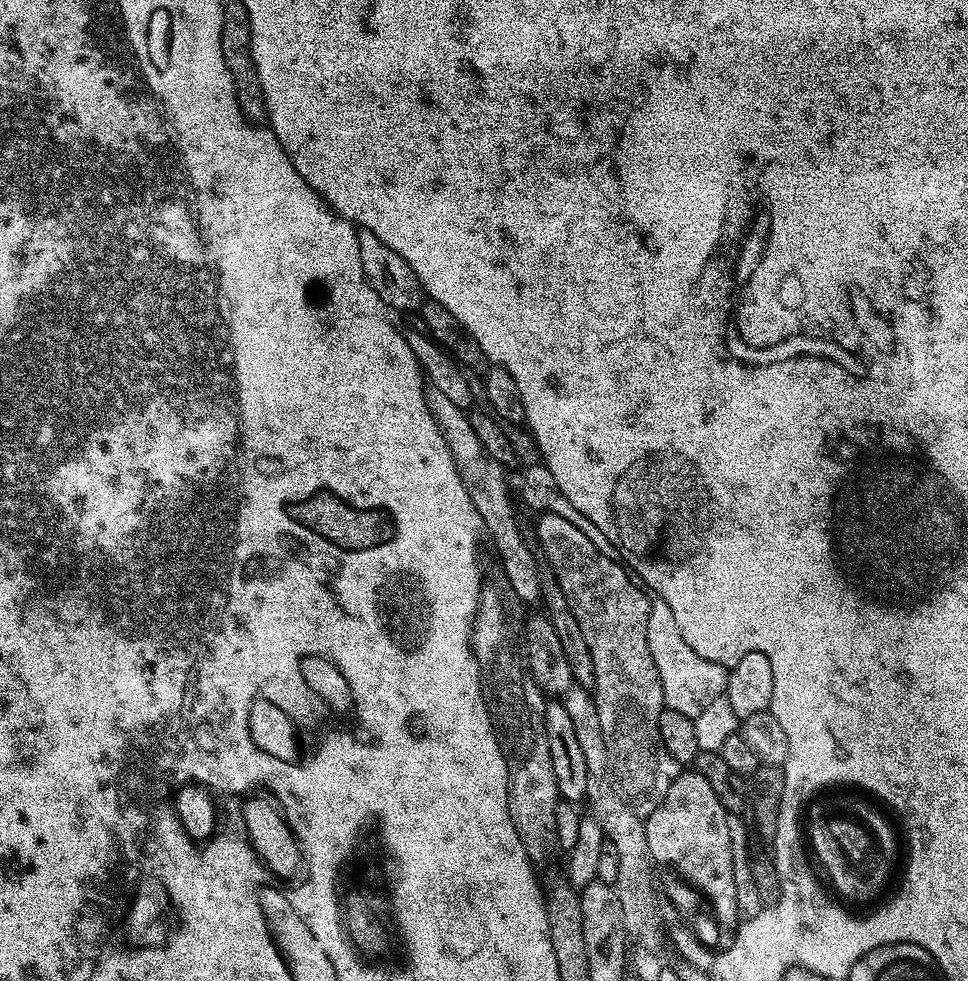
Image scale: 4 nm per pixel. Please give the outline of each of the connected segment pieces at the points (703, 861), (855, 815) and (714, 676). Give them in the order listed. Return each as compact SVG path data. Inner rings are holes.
M695 770L681 771L678 778L674 778L674 786L666 790L666 798L644 820L646 830L646 846L649 857L657 865L665 864L676 876L694 888L710 907L710 915L716 920L720 931L719 947L721 949L734 946L736 928L740 926L740 912L738 910L737 891L734 888L734 865L731 853L730 833L727 826L729 812L722 806L718 794L710 787L710 782L702 778L702 774Z
M831 781L827 783L824 789L812 791L812 808L801 808L801 806L798 806L796 815L800 816L800 812L804 812L804 824L808 824L806 842L810 846L811 852L814 854L812 879L817 888L819 886L828 886L828 888L830 888L830 891L834 894L834 902L840 906L840 912L844 913L844 916L848 916L848 919L858 920L868 917L870 914L874 914L875 911L884 911L884 908L888 907L888 904L894 902L894 894L901 888L901 882L906 876L911 847L908 840L905 838L905 822L897 811L890 808L889 803L886 802L886 798L879 797L874 790L867 789L863 784L854 786L851 781Z
M653 595L651 601L648 641L650 642L650 654L658 666L665 705L670 710L678 710L678 714L696 717L706 706L710 705L710 702L725 695L725 665L710 662L702 658L702 654L694 654L694 650L686 646L686 638L682 638L678 626L674 626L674 614L670 614L670 606L666 606L666 602L662 602L662 598L658 595Z

